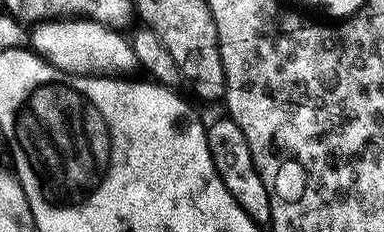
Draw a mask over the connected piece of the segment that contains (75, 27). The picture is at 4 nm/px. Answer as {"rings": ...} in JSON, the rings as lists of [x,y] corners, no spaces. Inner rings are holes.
{"rings":[[[46,20],[31,29],[30,48],[37,56],[43,56],[49,64],[63,72],[72,72],[76,76],[99,74],[115,77],[117,74],[132,74],[132,71],[137,71],[138,68],[132,41],[124,35],[123,31],[100,24],[97,20]]]}

